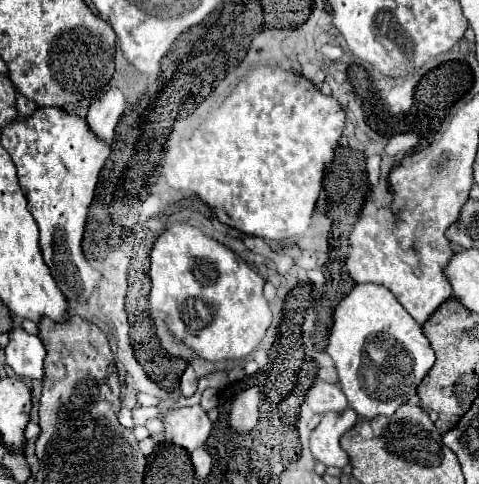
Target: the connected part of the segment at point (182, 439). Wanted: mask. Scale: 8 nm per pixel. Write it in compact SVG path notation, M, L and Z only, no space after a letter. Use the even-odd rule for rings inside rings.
M201 405L169 411L165 413L163 423L167 441L187 449L189 453L197 447L203 447L213 431L213 423Z

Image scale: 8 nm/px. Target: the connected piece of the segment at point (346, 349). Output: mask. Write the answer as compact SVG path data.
M357 285L345 299L337 303L333 311L333 327L329 333L327 353L335 361L339 383L347 395L349 407L355 409L357 415L373 419L377 415L393 415L399 405L407 403L417 393L419 383L435 363L435 353L421 327L413 321L413 317L409 317L409 313L405 313L401 303L389 291L367 287L371 285Z

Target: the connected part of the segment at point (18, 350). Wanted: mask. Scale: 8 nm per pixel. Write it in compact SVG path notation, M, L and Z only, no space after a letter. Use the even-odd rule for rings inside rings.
M13 327L9 333L9 345L5 347L7 365L25 379L43 377L43 359L45 359L43 341L37 335L29 335L23 327Z

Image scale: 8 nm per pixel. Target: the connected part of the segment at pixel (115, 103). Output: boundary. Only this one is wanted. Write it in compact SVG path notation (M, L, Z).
M109 89L103 97L93 101L87 113L87 121L93 133L111 142L125 107L127 107L125 95L119 89Z

